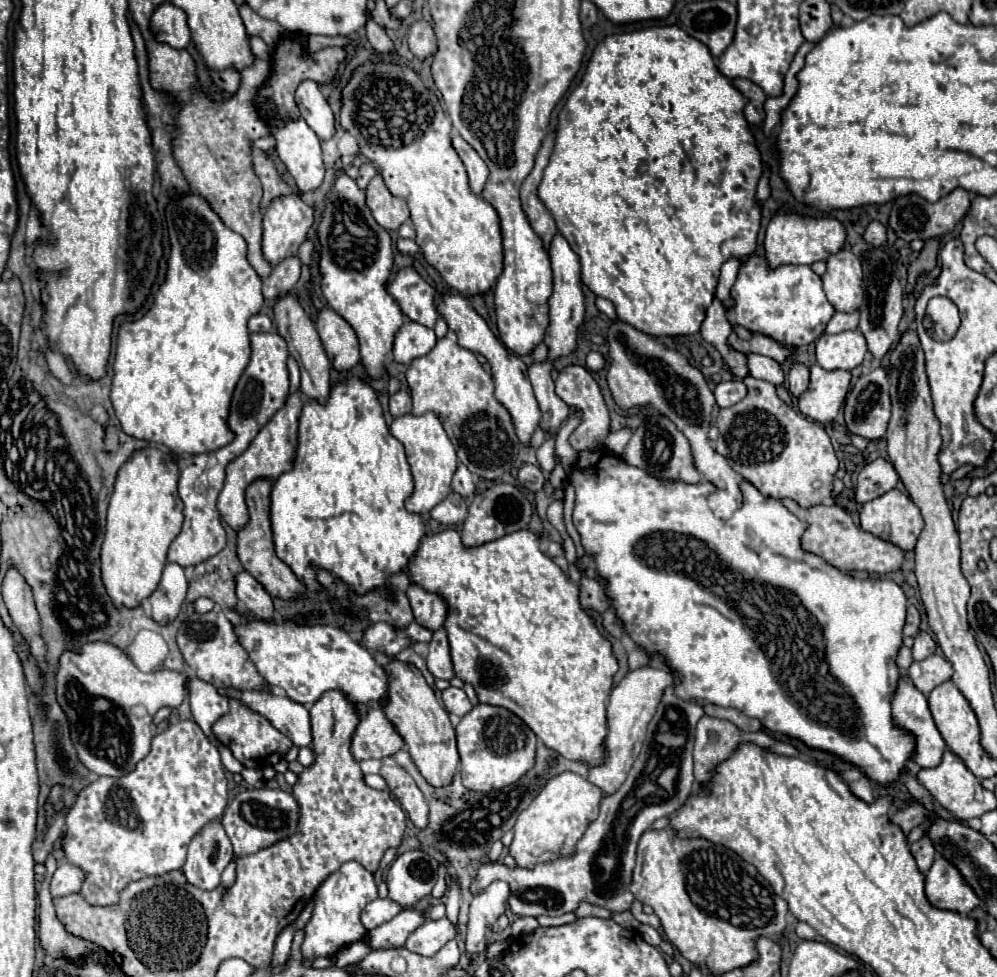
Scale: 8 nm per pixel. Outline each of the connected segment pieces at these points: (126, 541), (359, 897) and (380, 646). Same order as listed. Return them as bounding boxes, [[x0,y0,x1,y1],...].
[[102,449,184,609],[302,861,378,959],[360,621,432,657]]

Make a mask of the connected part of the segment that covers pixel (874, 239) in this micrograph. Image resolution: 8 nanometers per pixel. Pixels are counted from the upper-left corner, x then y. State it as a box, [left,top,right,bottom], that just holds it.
[864,221,886,247]

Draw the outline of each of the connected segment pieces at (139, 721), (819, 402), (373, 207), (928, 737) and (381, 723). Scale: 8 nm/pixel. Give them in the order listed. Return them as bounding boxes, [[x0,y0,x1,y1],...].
[[56,643,188,779],[800,365,850,423],[366,173,410,229],[892,675,946,767],[352,707,404,761]]

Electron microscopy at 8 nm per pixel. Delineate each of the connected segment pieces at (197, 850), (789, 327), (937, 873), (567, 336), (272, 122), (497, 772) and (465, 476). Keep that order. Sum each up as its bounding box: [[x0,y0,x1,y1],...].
[[182,821,232,889],[728,257,836,347],[926,857,980,915],[546,233,584,359],[268,119,326,193],[456,705,536,791],[452,463,476,497]]

